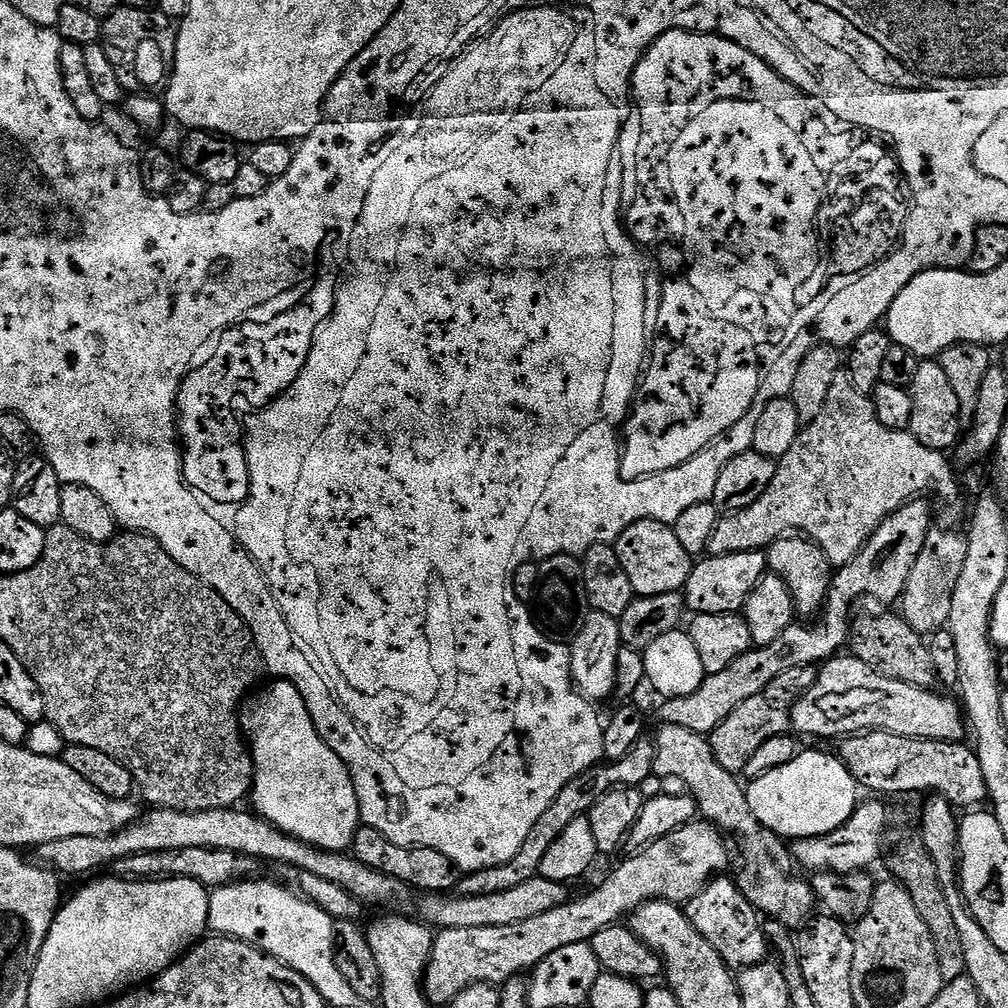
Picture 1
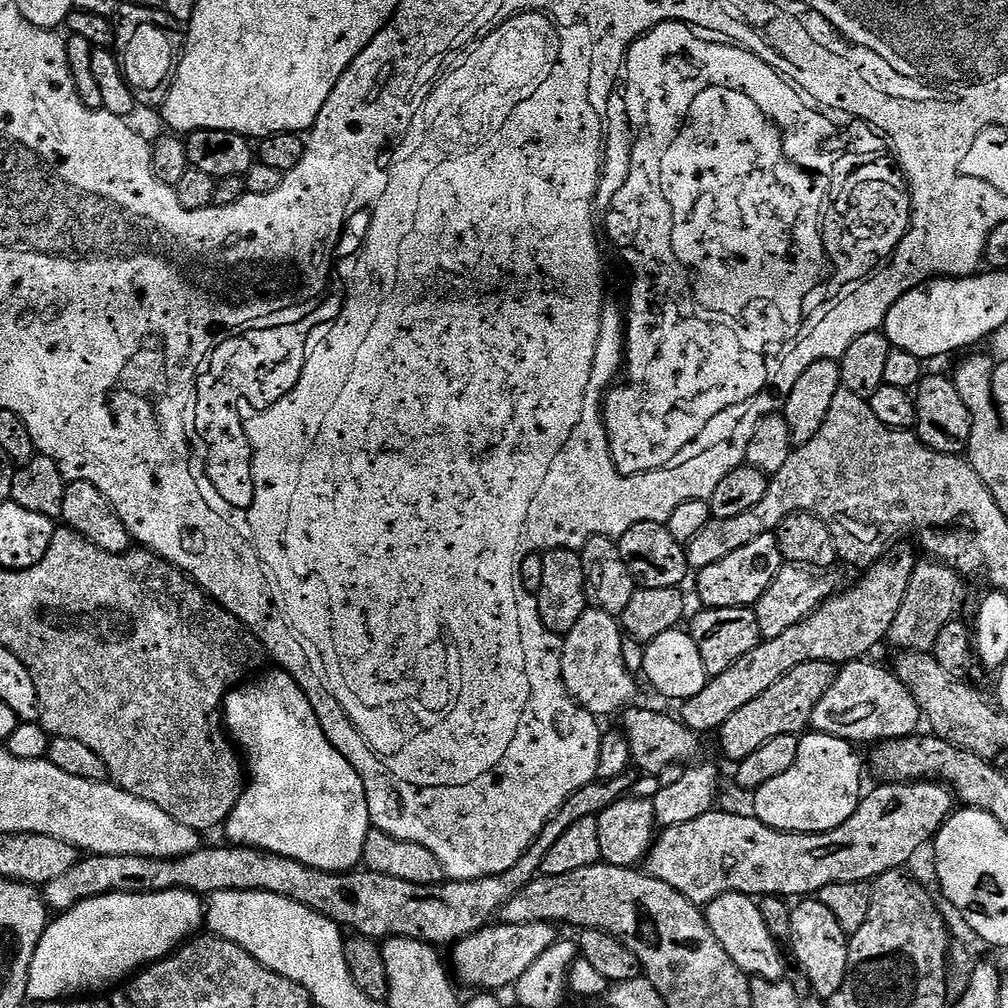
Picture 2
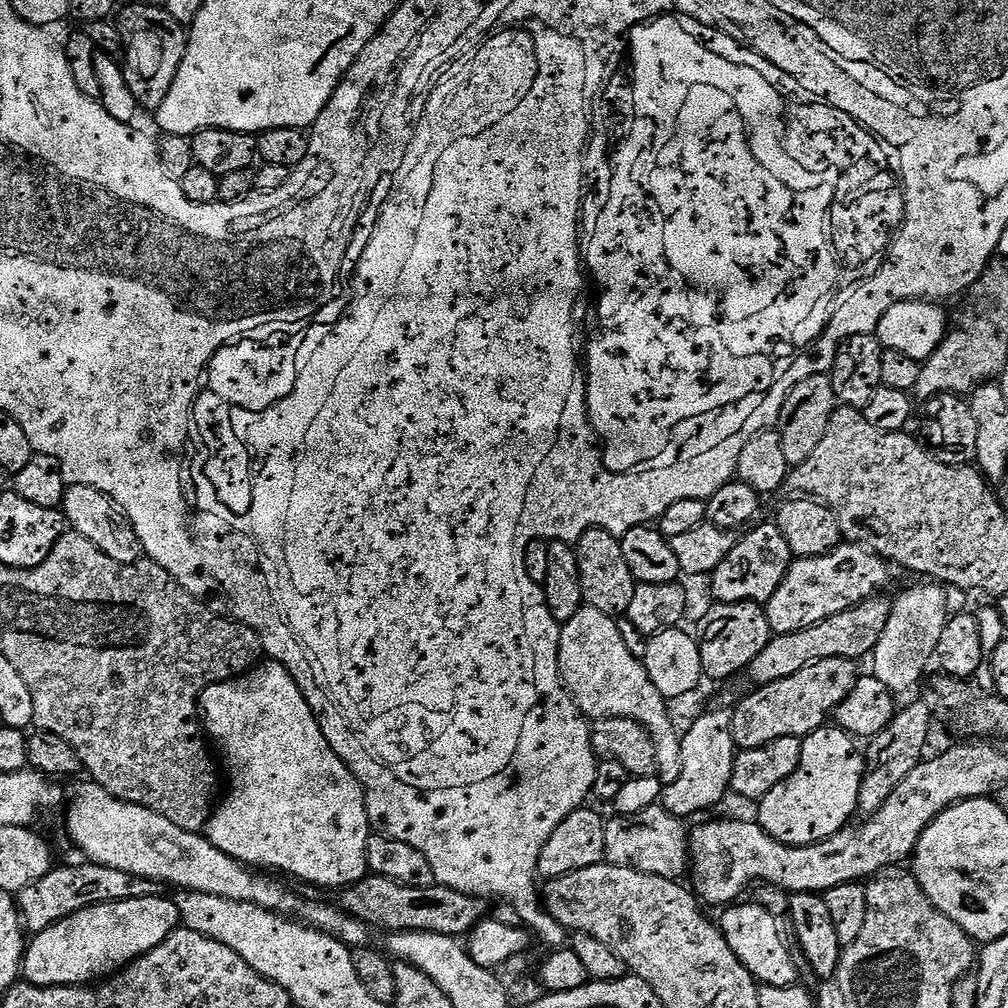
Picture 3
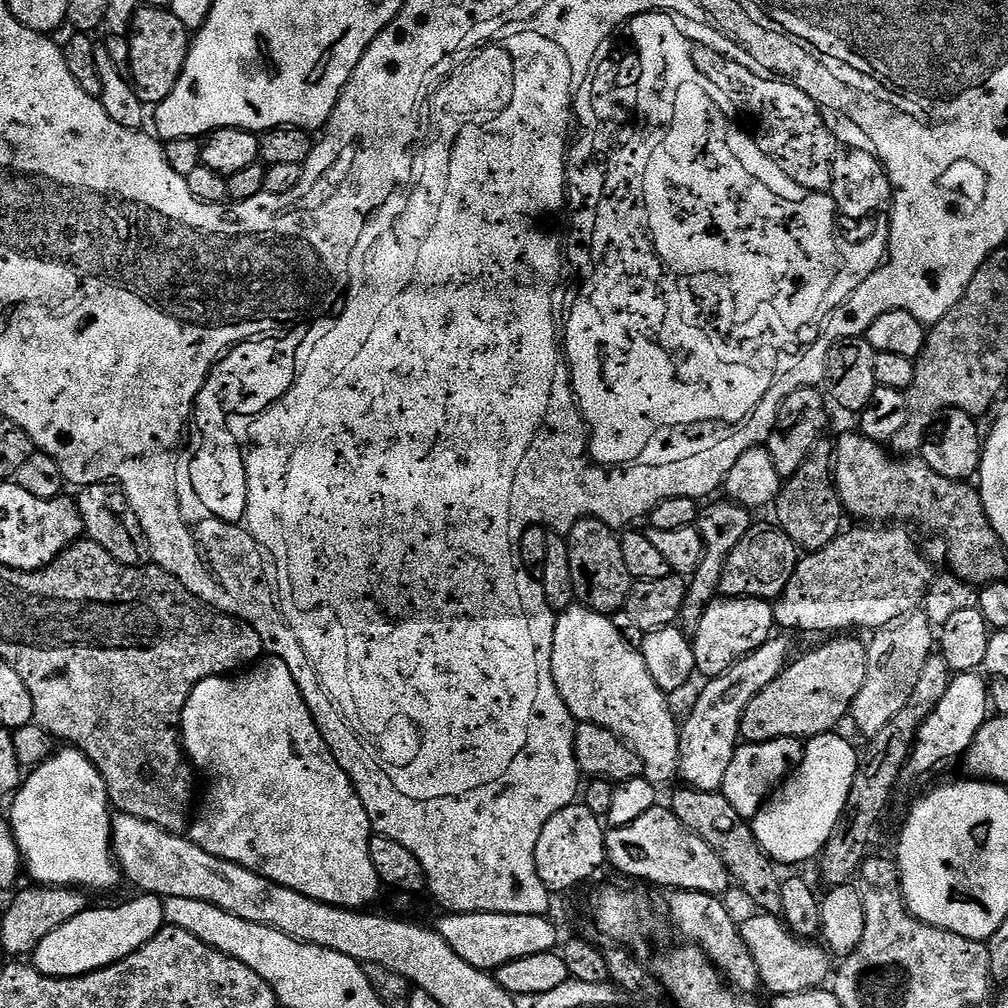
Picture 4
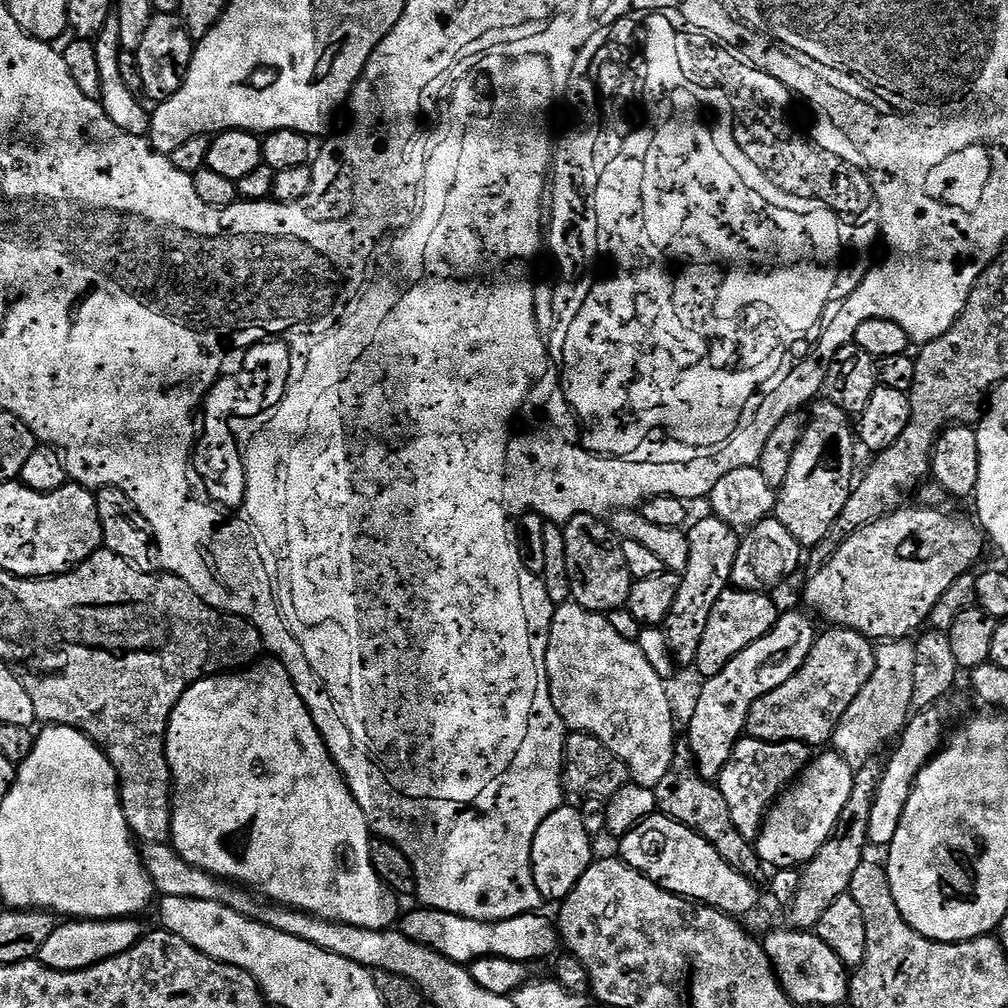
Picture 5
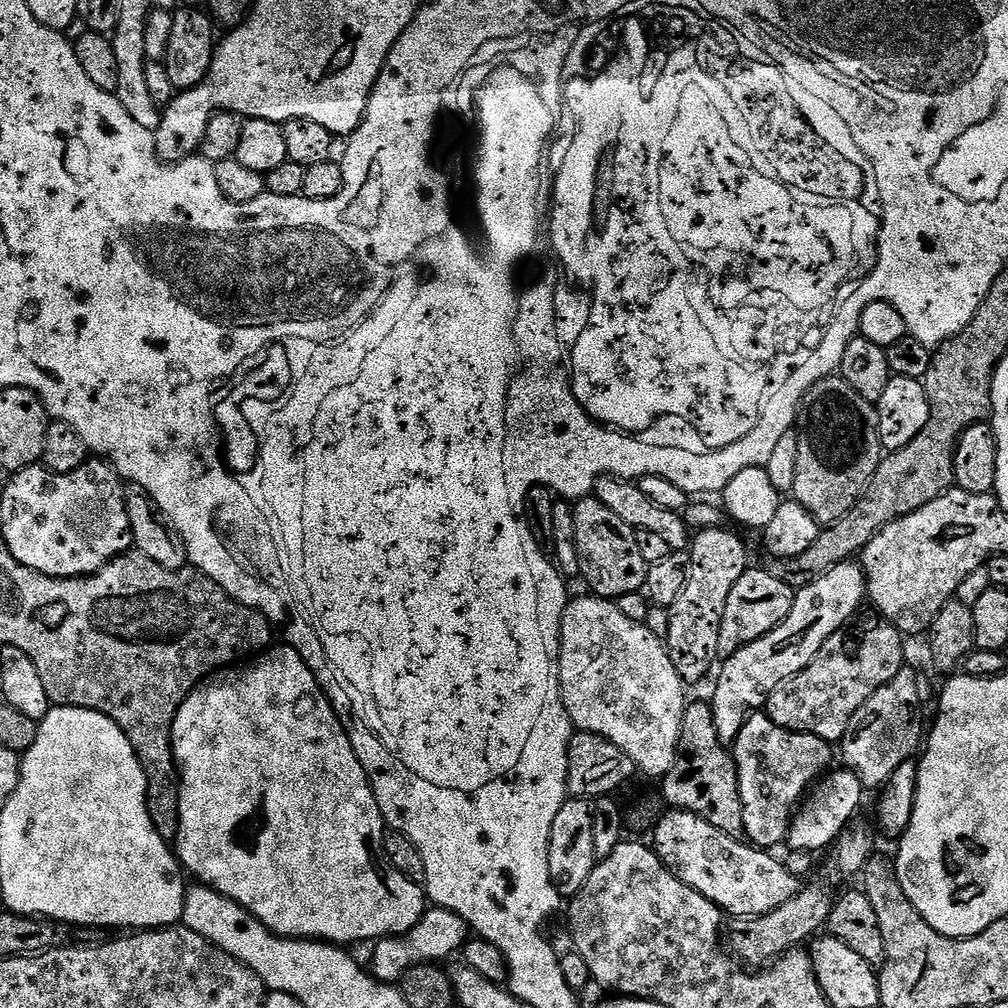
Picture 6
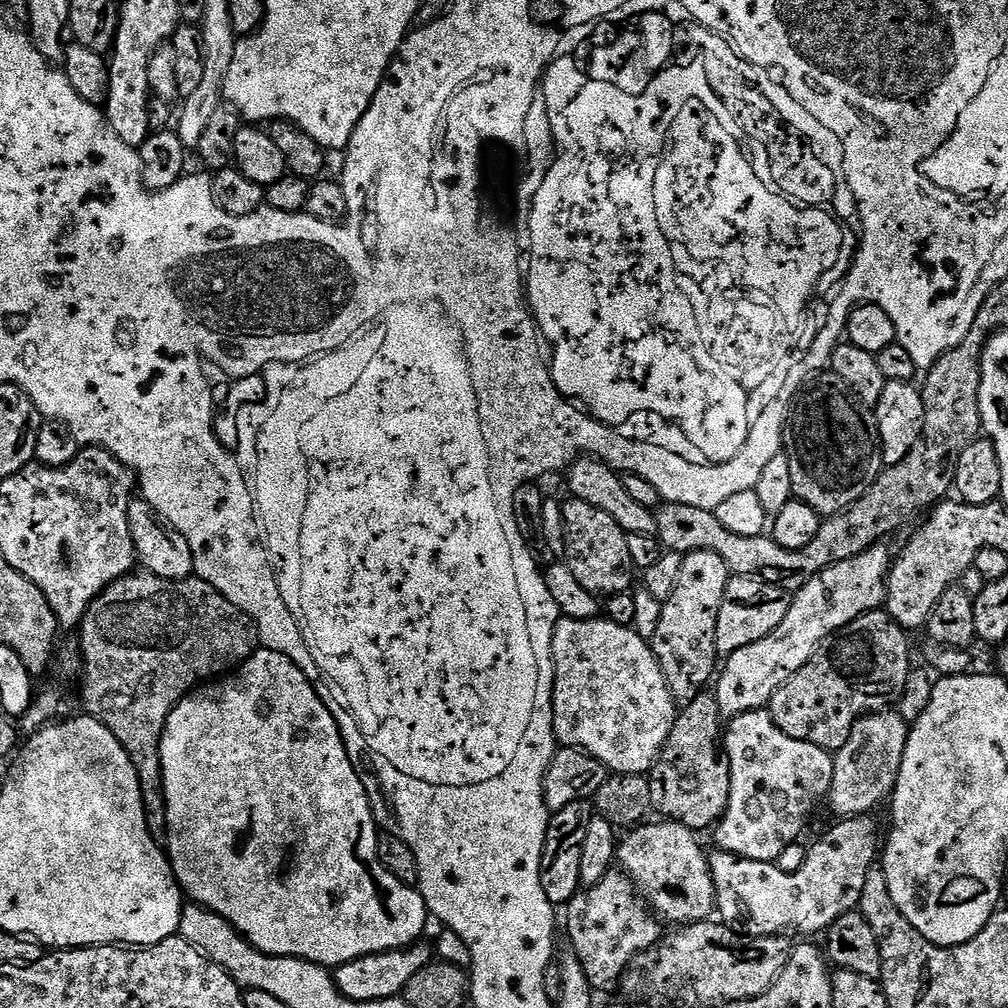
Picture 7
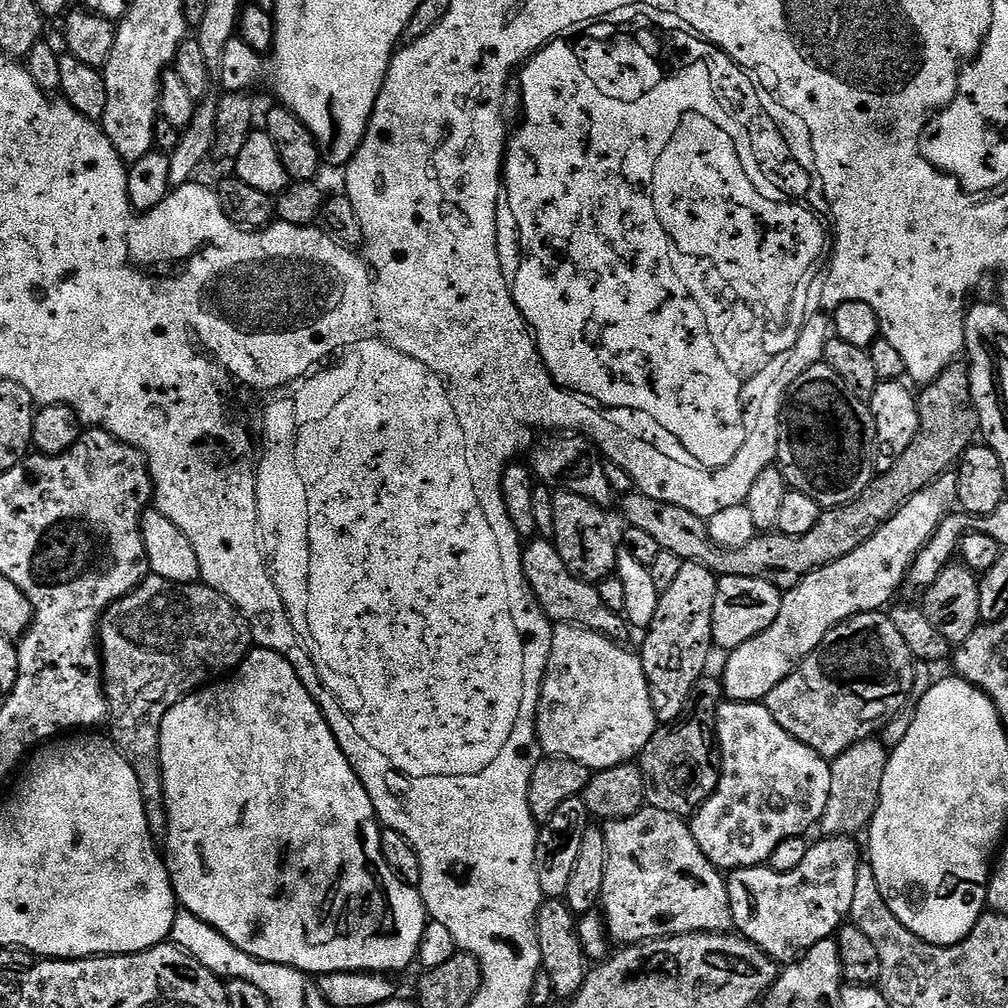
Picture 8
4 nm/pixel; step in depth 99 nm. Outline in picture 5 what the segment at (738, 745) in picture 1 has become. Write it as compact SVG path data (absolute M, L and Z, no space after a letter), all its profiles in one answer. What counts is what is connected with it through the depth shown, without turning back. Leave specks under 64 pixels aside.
M828 626L817 635L806 662L778 690L770 690L750 706L747 735L755 740L786 743L797 740L809 746L827 745L836 732L842 714L858 698L862 686L874 674L876 650L873 641L853 628Z

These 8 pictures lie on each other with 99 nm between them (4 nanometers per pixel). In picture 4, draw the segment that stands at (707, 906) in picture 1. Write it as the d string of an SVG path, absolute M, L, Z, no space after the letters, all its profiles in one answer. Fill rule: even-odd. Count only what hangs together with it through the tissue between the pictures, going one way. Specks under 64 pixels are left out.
M755 914L740 924L740 933L750 946L750 954L758 966L761 985L772 991L773 997L789 996L811 988L820 990L829 983L834 972L834 960L819 943L789 932L783 919L776 914ZM817 944L817 945L816 945ZM833 963L833 964L832 964Z

